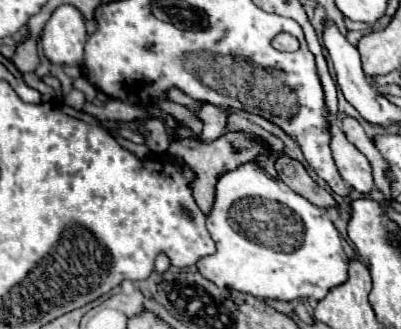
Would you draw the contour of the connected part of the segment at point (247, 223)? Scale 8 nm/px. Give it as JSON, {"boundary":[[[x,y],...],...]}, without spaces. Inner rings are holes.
{"boundary":[[[255,163],[239,165],[239,169],[219,177],[215,197],[217,199],[213,211],[207,217],[207,231],[217,245],[217,253],[197,261],[197,271],[215,285],[249,293],[261,299],[321,301],[333,287],[347,281],[349,257],[343,251],[339,231],[329,219],[329,213],[309,203],[289,187],[283,187]]]}

